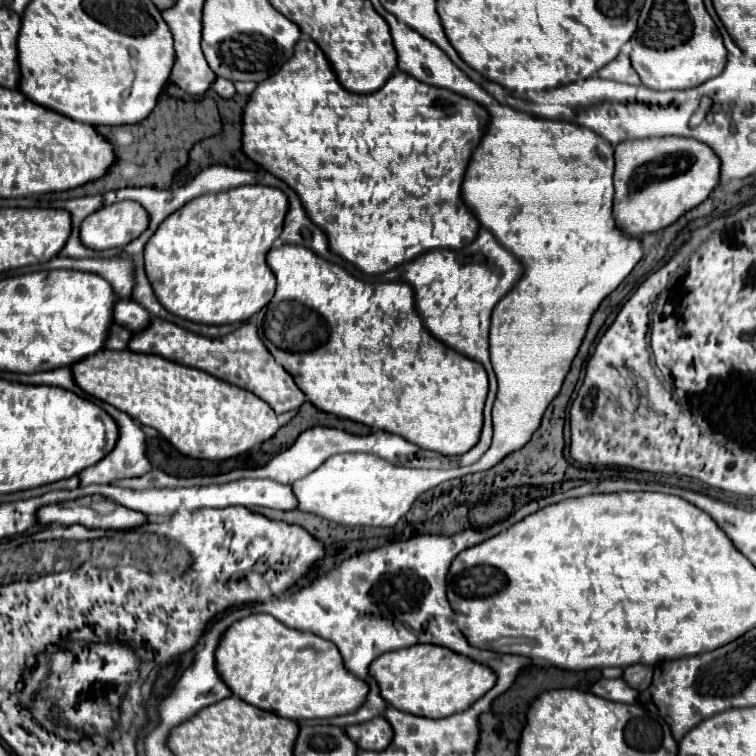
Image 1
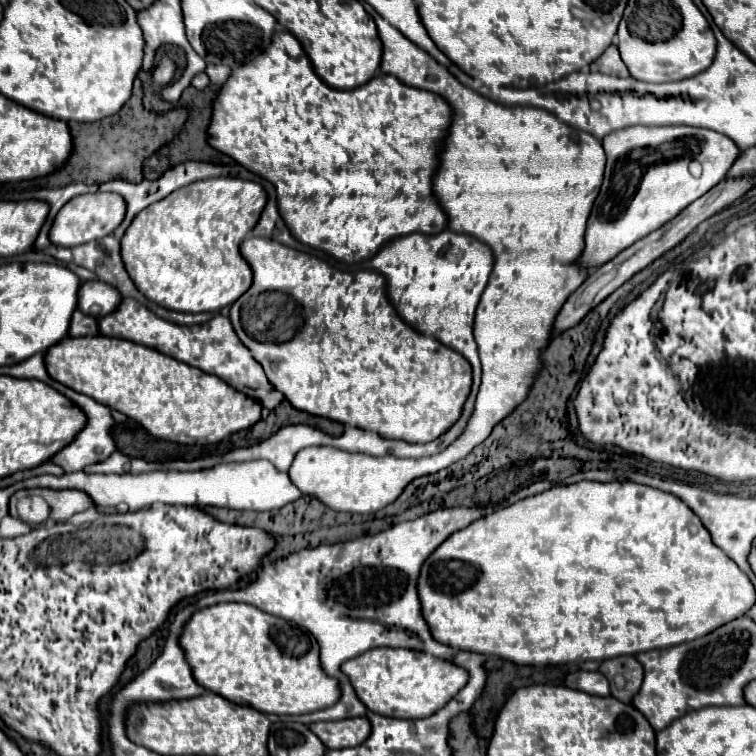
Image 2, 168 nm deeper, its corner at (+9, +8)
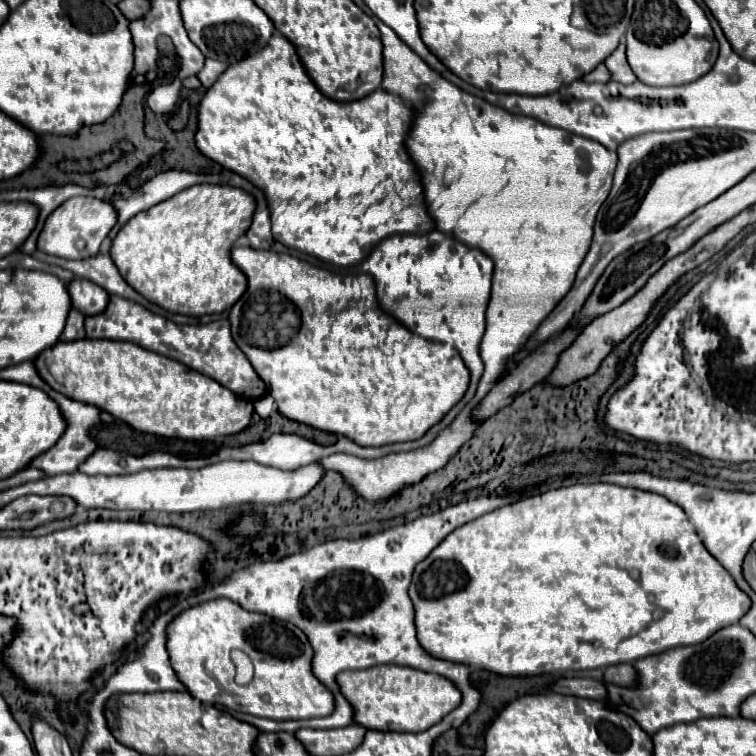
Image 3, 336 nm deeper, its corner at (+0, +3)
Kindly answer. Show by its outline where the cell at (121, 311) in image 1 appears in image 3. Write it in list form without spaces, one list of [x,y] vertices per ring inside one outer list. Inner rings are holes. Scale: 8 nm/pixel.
[[[79,277],[67,283],[67,293],[71,295],[73,309],[81,311],[83,315],[97,315],[99,311],[103,311],[103,307],[107,307],[109,299],[109,295],[101,287],[95,287],[95,283]]]

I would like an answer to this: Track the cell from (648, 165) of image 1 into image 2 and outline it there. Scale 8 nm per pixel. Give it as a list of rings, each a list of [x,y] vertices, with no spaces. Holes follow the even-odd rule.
[[[630,126],[608,134],[602,146],[608,162],[604,184],[586,228],[582,264],[588,268],[606,264],[640,238],[670,222],[688,204],[716,186],[738,158],[738,148],[730,138],[694,126]],[[692,160],[702,164],[702,174],[698,178],[688,172]]]

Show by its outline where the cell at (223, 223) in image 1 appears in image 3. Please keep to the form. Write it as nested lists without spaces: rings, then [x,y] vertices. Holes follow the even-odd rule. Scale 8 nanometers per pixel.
[[[207,183],[195,185],[131,217],[111,241],[109,255],[119,273],[123,275],[123,279],[127,279],[127,283],[151,303],[171,313],[193,315],[193,317],[221,313],[229,309],[247,289],[247,279],[231,263],[229,251],[235,239],[245,235],[247,227],[251,225],[253,209],[255,209],[255,199],[243,189],[229,185],[207,185]]]

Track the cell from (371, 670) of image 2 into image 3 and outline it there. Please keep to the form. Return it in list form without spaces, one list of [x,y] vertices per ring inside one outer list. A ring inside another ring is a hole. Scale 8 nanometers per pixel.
[[[379,665],[363,671],[343,671],[335,681],[353,707],[353,723],[375,731],[419,733],[439,723],[461,703],[461,693],[449,679],[411,667]]]

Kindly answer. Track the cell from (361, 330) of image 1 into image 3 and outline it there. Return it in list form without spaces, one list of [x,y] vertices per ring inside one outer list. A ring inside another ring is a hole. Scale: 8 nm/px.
[[[233,247],[231,249],[231,261],[233,265],[237,265],[245,277],[247,277],[247,289],[241,295],[241,299],[231,307],[229,311],[229,323],[231,323],[231,333],[233,333],[233,341],[237,343],[237,347],[245,353],[245,357],[249,359],[249,363],[253,365],[253,369],[257,371],[257,375],[265,381],[269,395],[275,399],[277,411],[297,423],[305,423],[309,427],[321,429],[321,431],[329,431],[329,433],[339,433],[349,437],[351,441],[359,443],[361,447],[379,447],[379,445],[387,445],[387,443],[399,443],[399,441],[413,441],[419,439],[431,425],[435,425],[467,391],[469,385],[469,371],[461,359],[461,355],[455,351],[455,347],[447,345],[447,343],[437,343],[437,341],[429,341],[423,339],[415,333],[411,333],[409,329],[401,327],[401,323],[397,323],[391,315],[387,315],[385,311],[381,311],[377,297],[375,297],[375,285],[373,279],[367,273],[353,273],[353,275],[335,275],[327,269],[319,269],[307,261],[301,261],[297,257],[291,257],[287,253],[275,253],[275,251],[257,251],[251,247]]]

